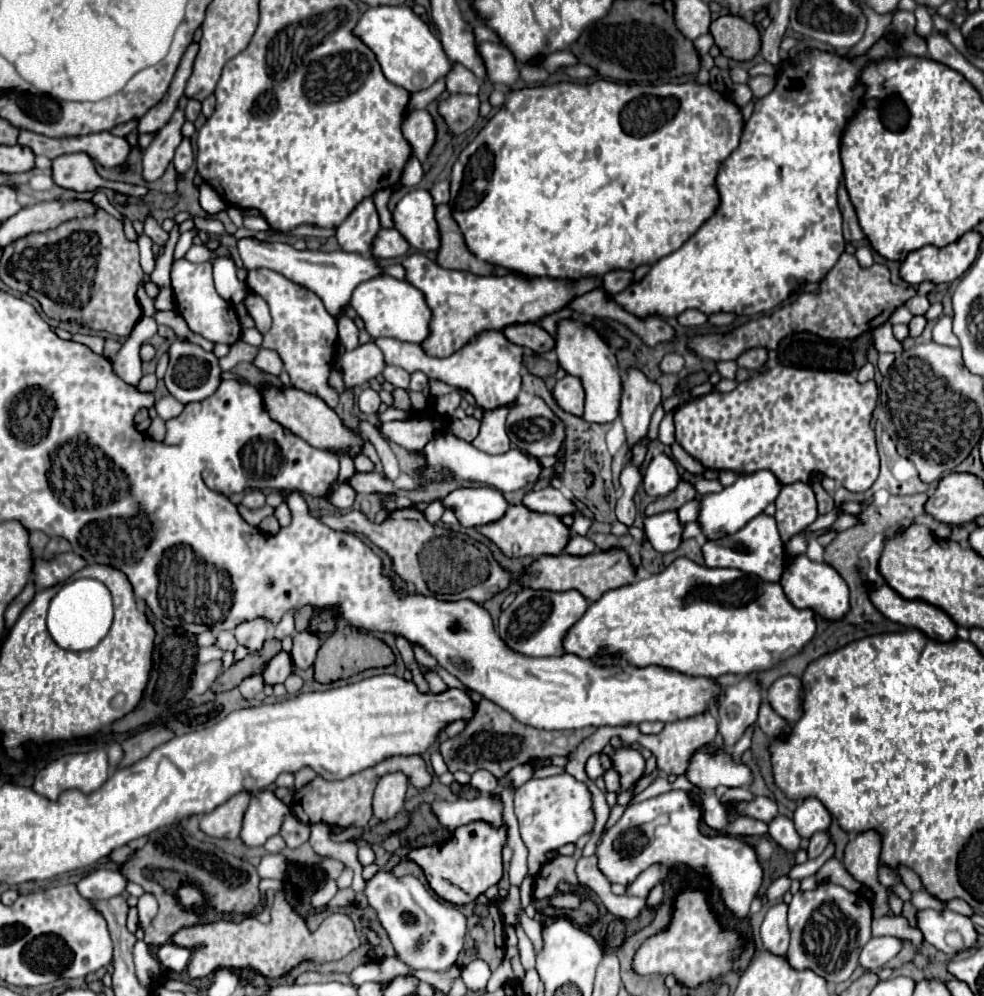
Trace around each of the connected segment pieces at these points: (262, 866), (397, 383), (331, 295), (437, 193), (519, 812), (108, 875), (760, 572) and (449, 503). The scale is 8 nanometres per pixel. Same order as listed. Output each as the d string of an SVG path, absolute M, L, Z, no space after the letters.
M265 855L257 867L261 877L269 877L269 879L283 879L285 871L287 871L287 859L283 855Z
M387 365L387 367L383 369L383 377L385 377L385 381L389 381L393 387L403 387L403 389L409 387L410 374L407 373L405 369L401 369L401 367Z
M255 237L239 239L237 247L239 247L245 269L268 268L277 273L285 273L287 279L317 293L323 299L323 303L331 315L337 315L339 309L349 303L351 293L359 283L369 281L383 273L383 269L379 267L375 257L365 257L359 253L347 253L347 251L327 253L327 251L309 251L309 249L299 251L289 243L259 241Z
M439 181L439 183L435 183L435 185L429 189L429 193L433 195L433 199L435 199L437 205L439 205L439 203L449 203L449 181Z
M569 773L531 779L515 791L515 815L519 819L521 837L529 849L529 873L535 875L545 861L545 853L575 843L581 835L593 829L595 817L591 811L591 793Z
M97 869L77 883L77 891L85 899L101 901L101 899L111 899L115 895L121 895L125 891L125 883L127 881L119 871Z
M759 513L743 529L717 539L707 539L701 547L707 567L733 567L757 575L767 583L779 583L785 569L785 545L781 541L775 517Z
M459 487L441 499L445 509L451 509L463 527L477 527L497 521L507 511L509 503L493 487Z

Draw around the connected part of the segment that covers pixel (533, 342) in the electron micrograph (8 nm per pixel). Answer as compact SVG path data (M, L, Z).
M515 323L515 325L507 325L503 329L503 335L521 347L529 347L535 353L545 353L549 349L553 349L555 339L537 323Z

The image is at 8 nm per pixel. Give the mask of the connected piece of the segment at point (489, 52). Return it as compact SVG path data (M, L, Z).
M485 41L485 43L479 43L479 51L481 51L481 57L485 59L485 67L489 71L491 83L515 85L521 79L519 63L507 47Z

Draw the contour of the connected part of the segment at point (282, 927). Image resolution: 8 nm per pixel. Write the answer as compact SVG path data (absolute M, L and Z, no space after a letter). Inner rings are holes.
M277 891L271 909L271 921L267 925L257 923L255 917L247 917L241 923L199 923L177 931L172 942L192 950L186 969L191 978L206 977L219 968L251 968L269 979L279 979L303 961L327 963L349 955L359 947L359 933L355 931L355 925L347 915L329 915L325 923L321 923L321 929L317 933L311 933L305 925L305 919L287 903L285 893Z

